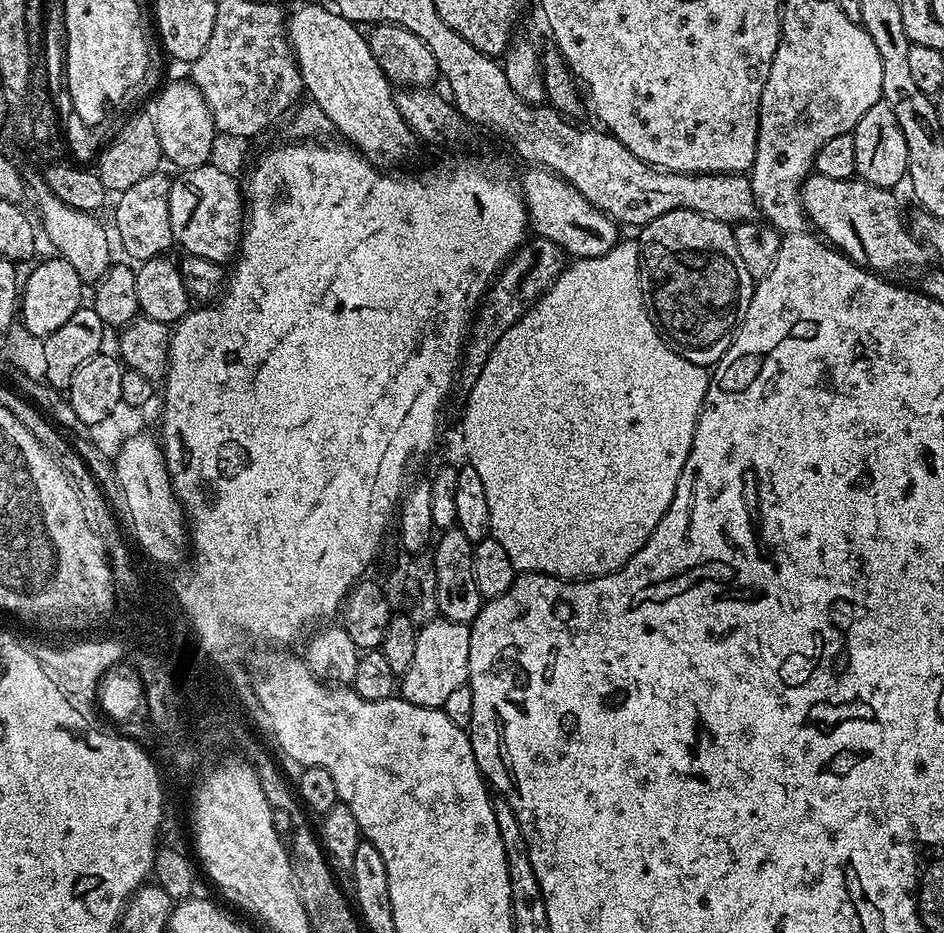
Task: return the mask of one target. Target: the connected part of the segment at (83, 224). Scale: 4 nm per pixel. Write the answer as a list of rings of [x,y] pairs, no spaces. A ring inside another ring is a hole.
[[[44,182],[38,183],[39,185],[36,188],[36,206],[40,210],[40,224],[39,227],[42,229],[44,227],[44,232],[46,235],[48,235],[48,240],[50,243],[53,244],[54,247],[57,248],[59,255],[66,261],[70,262],[70,266],[74,266],[74,270],[78,270],[78,278],[85,286],[94,286],[98,283],[98,281],[103,278],[106,273],[108,273],[108,269],[112,267],[114,263],[114,257],[112,257],[112,244],[110,241],[108,241],[108,232],[106,229],[103,228],[102,225],[99,224],[98,221],[96,221],[97,217],[93,215],[91,212],[83,212],[82,210],[78,210],[74,206],[68,206],[66,202],[62,202],[62,198],[58,198],[55,193],[51,191],[51,189],[48,188],[48,185]]]

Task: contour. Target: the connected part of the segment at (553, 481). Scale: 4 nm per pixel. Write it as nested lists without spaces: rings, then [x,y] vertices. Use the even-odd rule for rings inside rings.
[[[621,239],[608,253],[602,254],[601,257],[573,259],[567,265],[559,278],[554,282],[554,286],[550,286],[550,290],[546,290],[546,294],[542,294],[542,298],[538,303],[530,308],[517,324],[510,326],[510,330],[506,330],[506,334],[502,334],[502,338],[496,343],[490,358],[486,362],[486,366],[482,366],[482,374],[467,389],[468,405],[464,408],[464,448],[468,451],[467,463],[474,470],[478,470],[478,478],[482,478],[482,490],[486,490],[486,506],[490,510],[491,539],[502,542],[502,547],[506,549],[506,555],[510,557],[510,562],[515,566],[517,573],[543,572],[546,576],[559,576],[561,580],[582,580],[593,576],[609,576],[611,572],[616,572],[619,568],[623,568],[625,562],[631,556],[638,554],[638,550],[642,550],[642,546],[650,538],[650,534],[656,529],[658,522],[662,522],[670,502],[674,502],[676,497],[678,478],[682,478],[682,470],[686,466],[686,458],[692,449],[696,423],[700,420],[700,412],[704,408],[704,399],[708,393],[709,379],[709,369],[705,365],[696,364],[686,359],[680,350],[673,348],[664,339],[660,329],[656,326],[655,320],[652,319],[652,313],[648,311],[648,305],[642,290],[642,282],[640,281],[640,246],[635,239]]]

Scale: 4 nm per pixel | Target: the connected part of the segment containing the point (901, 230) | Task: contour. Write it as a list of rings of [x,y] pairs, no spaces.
[[[813,171],[800,187],[800,204],[811,227],[831,247],[877,274],[888,274],[895,268],[912,268],[926,256],[925,245],[912,235],[906,212],[900,209],[895,191],[879,188],[859,178],[824,177]]]

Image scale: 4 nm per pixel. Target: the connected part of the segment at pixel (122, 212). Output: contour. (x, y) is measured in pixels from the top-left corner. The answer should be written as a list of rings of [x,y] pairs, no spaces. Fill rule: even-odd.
[[[158,170],[119,193],[114,210],[114,224],[120,242],[131,261],[152,260],[156,256],[167,253],[166,250],[170,246],[173,247],[175,240],[173,230],[170,228],[171,185],[171,177]]]

